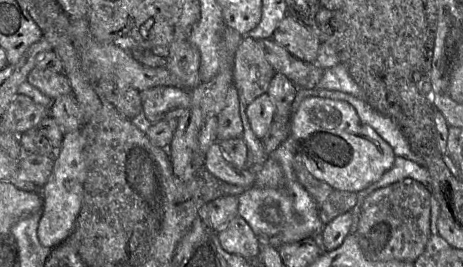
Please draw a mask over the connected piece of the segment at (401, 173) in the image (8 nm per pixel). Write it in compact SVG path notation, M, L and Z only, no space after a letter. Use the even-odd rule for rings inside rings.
M396 156L393 166L377 182L356 193L357 202L351 210L353 221L349 233L356 233L358 229L362 205L367 196L380 188L406 178L418 181L428 187L430 184L430 174L424 165L419 165L411 160Z

